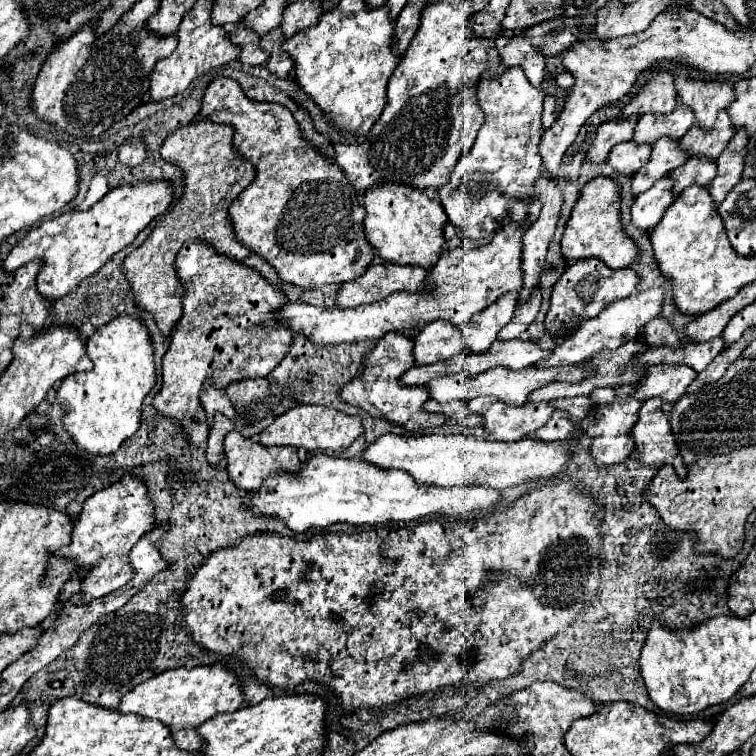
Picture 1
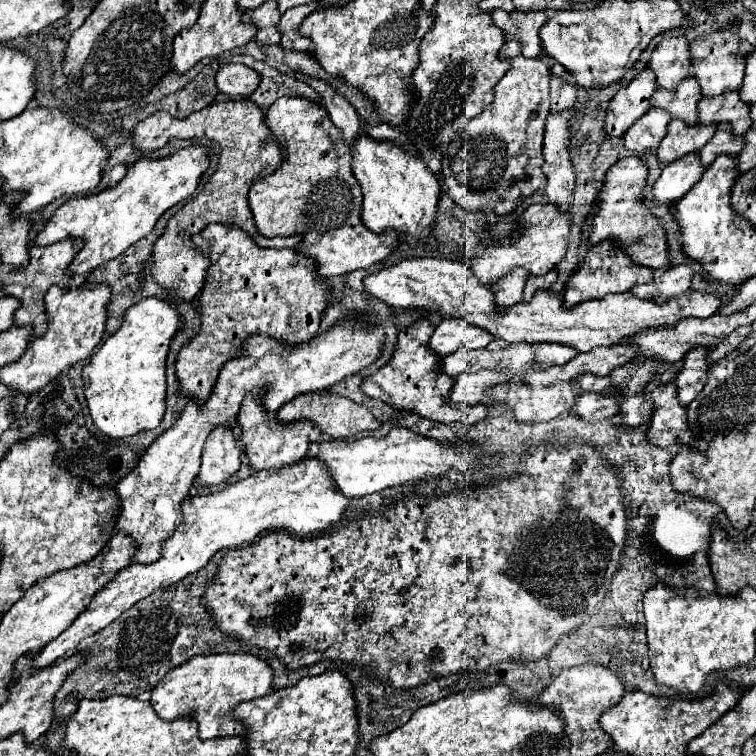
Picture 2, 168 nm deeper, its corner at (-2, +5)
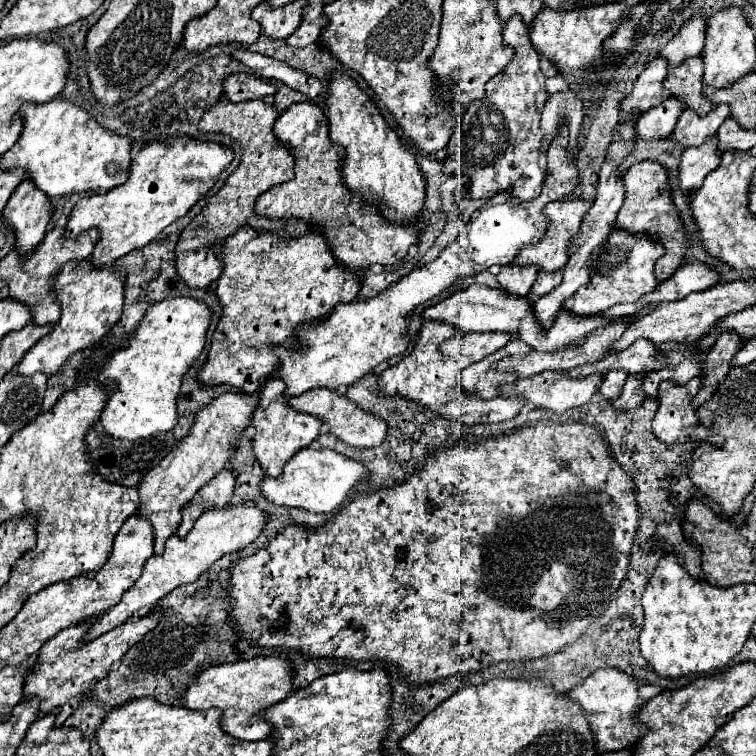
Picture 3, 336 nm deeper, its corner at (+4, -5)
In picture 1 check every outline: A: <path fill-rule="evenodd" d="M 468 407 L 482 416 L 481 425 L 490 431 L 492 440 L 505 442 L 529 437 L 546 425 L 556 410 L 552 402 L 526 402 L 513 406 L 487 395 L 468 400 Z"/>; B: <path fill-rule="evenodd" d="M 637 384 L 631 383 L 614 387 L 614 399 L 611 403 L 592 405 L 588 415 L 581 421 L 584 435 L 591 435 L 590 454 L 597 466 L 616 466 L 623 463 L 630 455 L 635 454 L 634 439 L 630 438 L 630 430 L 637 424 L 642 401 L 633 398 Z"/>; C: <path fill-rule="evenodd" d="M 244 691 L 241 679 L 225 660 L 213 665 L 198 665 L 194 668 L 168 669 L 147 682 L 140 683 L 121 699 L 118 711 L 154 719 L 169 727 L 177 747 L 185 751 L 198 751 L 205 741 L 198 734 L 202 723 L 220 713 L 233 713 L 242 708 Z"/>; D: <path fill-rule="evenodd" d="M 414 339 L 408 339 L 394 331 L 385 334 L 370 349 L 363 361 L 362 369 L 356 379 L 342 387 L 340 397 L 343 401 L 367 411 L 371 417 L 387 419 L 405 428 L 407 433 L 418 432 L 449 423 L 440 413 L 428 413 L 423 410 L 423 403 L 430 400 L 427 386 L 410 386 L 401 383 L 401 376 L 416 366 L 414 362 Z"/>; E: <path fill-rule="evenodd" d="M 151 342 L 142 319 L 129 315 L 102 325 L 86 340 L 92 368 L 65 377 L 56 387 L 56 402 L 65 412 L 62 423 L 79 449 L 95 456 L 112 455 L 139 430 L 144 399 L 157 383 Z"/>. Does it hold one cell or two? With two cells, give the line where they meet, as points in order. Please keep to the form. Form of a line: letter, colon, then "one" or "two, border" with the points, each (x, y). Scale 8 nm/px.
A: one
B: one
C: one
D: one
E: one

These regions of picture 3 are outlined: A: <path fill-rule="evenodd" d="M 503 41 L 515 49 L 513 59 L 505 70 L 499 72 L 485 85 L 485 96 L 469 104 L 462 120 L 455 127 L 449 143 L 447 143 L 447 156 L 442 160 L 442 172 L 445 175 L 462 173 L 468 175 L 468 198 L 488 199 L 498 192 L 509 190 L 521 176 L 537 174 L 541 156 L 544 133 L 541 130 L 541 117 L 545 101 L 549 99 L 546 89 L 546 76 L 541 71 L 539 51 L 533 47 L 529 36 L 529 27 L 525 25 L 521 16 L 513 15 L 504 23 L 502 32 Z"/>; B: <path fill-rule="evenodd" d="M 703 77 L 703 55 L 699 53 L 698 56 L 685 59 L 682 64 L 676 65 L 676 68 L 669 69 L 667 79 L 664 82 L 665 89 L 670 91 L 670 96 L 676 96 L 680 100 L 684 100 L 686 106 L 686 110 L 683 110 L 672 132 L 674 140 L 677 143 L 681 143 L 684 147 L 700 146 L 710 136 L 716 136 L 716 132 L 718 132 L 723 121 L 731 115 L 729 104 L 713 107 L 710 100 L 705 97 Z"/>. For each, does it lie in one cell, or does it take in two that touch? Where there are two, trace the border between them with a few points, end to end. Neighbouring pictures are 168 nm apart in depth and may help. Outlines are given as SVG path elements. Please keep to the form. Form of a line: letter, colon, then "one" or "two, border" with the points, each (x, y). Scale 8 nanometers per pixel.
A: one
B: two, border (713, 108), (703, 114), (698, 114), (691, 108), (686, 109)

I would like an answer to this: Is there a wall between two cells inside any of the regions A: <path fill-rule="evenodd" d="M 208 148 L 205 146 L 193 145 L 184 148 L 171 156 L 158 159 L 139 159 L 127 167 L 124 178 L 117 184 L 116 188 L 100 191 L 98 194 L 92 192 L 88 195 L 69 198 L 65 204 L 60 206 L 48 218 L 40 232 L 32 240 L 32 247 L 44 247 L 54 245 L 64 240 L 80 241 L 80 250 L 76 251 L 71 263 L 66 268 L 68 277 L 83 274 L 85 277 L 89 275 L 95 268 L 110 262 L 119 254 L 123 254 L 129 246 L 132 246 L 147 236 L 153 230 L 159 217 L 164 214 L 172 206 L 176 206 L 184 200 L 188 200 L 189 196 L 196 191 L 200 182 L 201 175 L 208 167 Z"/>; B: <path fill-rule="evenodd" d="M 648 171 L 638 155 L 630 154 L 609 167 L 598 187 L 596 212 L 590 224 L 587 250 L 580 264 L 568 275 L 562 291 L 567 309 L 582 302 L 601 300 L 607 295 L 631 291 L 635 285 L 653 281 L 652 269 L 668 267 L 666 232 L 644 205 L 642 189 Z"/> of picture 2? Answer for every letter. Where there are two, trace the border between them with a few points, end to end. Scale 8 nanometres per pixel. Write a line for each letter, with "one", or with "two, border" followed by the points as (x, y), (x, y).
A: one
B: two, border (591, 245), (608, 240), (636, 264), (652, 268)

